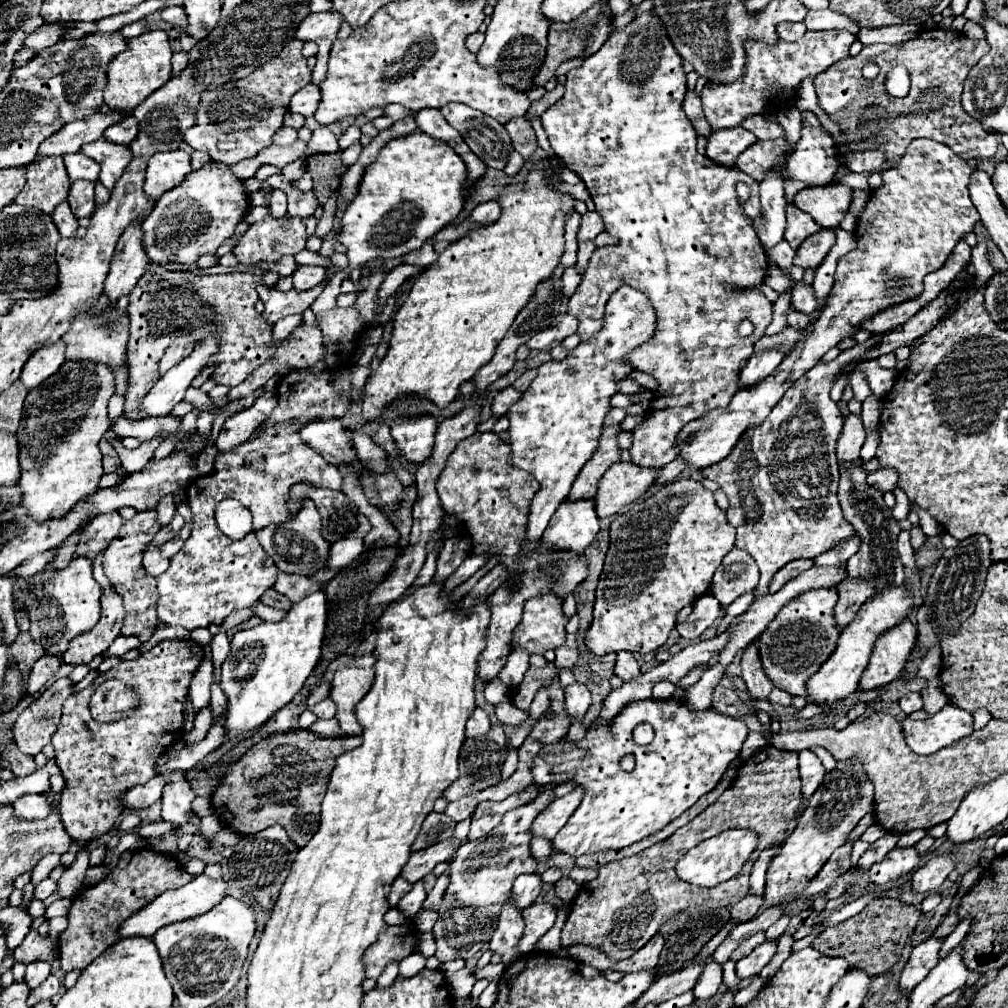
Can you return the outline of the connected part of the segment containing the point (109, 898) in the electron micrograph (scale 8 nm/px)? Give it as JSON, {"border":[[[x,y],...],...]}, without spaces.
{"border":[[[138,850],[132,854],[132,860],[126,868],[114,866],[112,872],[98,882],[82,890],[74,900],[68,912],[68,928],[62,932],[58,948],[60,968],[68,970],[84,970],[98,954],[102,954],[108,946],[114,944],[114,936],[110,936],[110,928],[118,924],[118,920],[126,920],[126,916],[134,914],[138,908],[146,906],[152,896],[166,892],[170,888],[180,888],[188,884],[192,876],[178,864],[174,856],[158,854],[154,850]]]}

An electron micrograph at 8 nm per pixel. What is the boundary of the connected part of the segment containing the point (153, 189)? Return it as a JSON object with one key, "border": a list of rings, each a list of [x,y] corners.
{"border":[[[184,150],[154,154],[146,168],[144,192],[158,200],[166,190],[178,186],[188,172],[192,172],[190,154],[186,154]]]}

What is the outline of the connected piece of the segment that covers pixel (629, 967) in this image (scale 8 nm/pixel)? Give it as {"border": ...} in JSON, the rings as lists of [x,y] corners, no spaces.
{"border":[[[654,934],[648,940],[648,944],[642,946],[638,952],[634,952],[630,958],[620,960],[620,962],[614,962],[614,966],[608,964],[608,968],[620,970],[624,974],[628,974],[628,972],[640,972],[640,970],[650,970],[650,968],[654,968],[658,964],[658,956],[660,956],[662,948],[664,948],[662,936],[660,934]]]}

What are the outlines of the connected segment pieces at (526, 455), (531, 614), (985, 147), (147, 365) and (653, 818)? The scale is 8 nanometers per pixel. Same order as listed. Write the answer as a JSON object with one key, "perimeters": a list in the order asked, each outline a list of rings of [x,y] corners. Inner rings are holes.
{"perimeters":[[[[620,286],[606,304],[606,324],[604,324],[602,332],[598,332],[598,336],[590,338],[588,342],[580,342],[574,350],[568,352],[568,356],[564,360],[560,360],[560,362],[550,360],[550,362],[542,364],[538,368],[536,378],[528,386],[528,390],[508,410],[506,416],[510,420],[508,434],[510,434],[510,448],[512,448],[512,454],[510,454],[512,464],[520,470],[526,470],[540,482],[540,490],[534,494],[530,512],[528,512],[526,536],[524,536],[522,548],[520,548],[522,556],[528,556],[534,550],[534,546],[542,538],[552,514],[570,494],[572,482],[576,480],[578,472],[592,458],[592,454],[598,446],[598,438],[602,434],[602,420],[604,420],[606,412],[610,410],[608,398],[616,392],[614,382],[620,378],[626,378],[632,372],[632,366],[628,362],[624,362],[624,354],[628,354],[630,348],[636,348],[638,344],[646,342],[646,338],[650,338],[654,334],[654,320],[656,320],[654,308],[652,308],[650,300],[646,298],[646,294],[634,290],[632,286]]],[[[546,592],[540,596],[534,596],[524,602],[524,616],[522,622],[516,626],[512,634],[512,648],[522,648],[528,654],[544,654],[546,650],[556,650],[566,642],[566,624],[568,618],[562,610],[562,598],[554,592]]],[[[926,28],[920,32],[918,38],[908,40],[908,42],[900,42],[900,44],[870,44],[864,46],[862,52],[858,56],[848,56],[844,60],[838,60],[836,64],[832,64],[828,70],[820,72],[814,78],[814,88],[818,94],[818,104],[820,108],[836,122],[840,124],[840,134],[846,138],[846,146],[854,148],[854,150],[880,150],[886,152],[886,162],[890,166],[896,166],[902,158],[902,152],[906,150],[906,144],[912,138],[930,138],[936,142],[942,142],[946,146],[950,146],[962,160],[984,160],[984,158],[992,158],[996,154],[996,146],[998,146],[998,136],[990,130],[984,130],[984,126],[974,120],[970,114],[964,112],[964,108],[960,106],[960,94],[962,94],[962,84],[970,72],[970,68],[990,50],[986,40],[970,40],[966,36],[962,36],[960,32],[954,30],[942,30],[942,28]],[[866,64],[876,64],[880,68],[878,76],[874,80],[868,80],[862,76],[862,68]],[[894,66],[906,66],[910,72],[910,92],[906,98],[894,98],[886,92],[884,88],[884,80],[886,74],[894,68]]],[[[150,262],[146,272],[130,292],[130,302],[126,314],[130,318],[130,340],[128,340],[128,366],[130,366],[130,384],[126,392],[126,414],[132,420],[142,418],[138,414],[138,402],[154,386],[158,374],[158,360],[162,358],[166,346],[172,338],[190,330],[190,336],[196,336],[194,344],[202,344],[208,338],[218,340],[218,352],[212,356],[204,368],[212,366],[214,372],[208,380],[216,384],[236,386],[246,380],[258,366],[272,360],[282,342],[274,340],[272,328],[262,314],[254,310],[258,292],[256,286],[276,286],[276,272],[266,272],[256,276],[252,272],[230,272],[214,276],[198,276],[184,270],[164,270],[160,264]]],[[[650,698],[628,704],[612,720],[610,730],[588,730],[578,744],[560,742],[558,746],[544,748],[532,764],[534,782],[544,786],[552,780],[576,780],[586,790],[582,804],[558,836],[554,836],[552,846],[576,858],[606,848],[620,850],[654,834],[654,830],[678,818],[718,784],[728,764],[740,752],[746,734],[748,728],[740,718],[710,710],[692,712],[684,702],[672,698]],[[640,722],[648,722],[654,728],[654,740],[648,746],[638,746],[632,740],[632,730]],[[624,754],[634,754],[636,758],[632,772],[624,772],[618,766]]]]}

